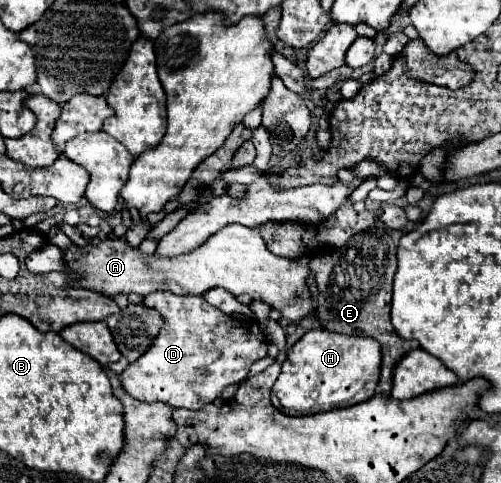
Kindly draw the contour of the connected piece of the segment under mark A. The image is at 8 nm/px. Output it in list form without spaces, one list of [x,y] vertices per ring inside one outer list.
[[[228,224],[220,228],[202,246],[180,256],[144,254],[140,252],[140,248],[130,246],[122,238],[106,238],[100,244],[66,248],[64,262],[64,272],[68,272],[68,286],[94,290],[106,296],[132,292],[148,296],[156,290],[188,296],[204,294],[212,288],[224,288],[234,296],[248,294],[254,300],[268,302],[272,308],[282,312],[282,318],[286,322],[298,322],[314,312],[310,290],[306,286],[310,274],[310,258],[288,260],[274,256],[266,248],[266,242],[258,234],[258,230],[242,224]]]

